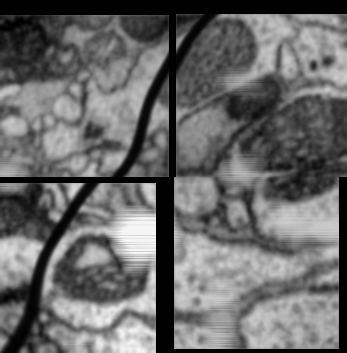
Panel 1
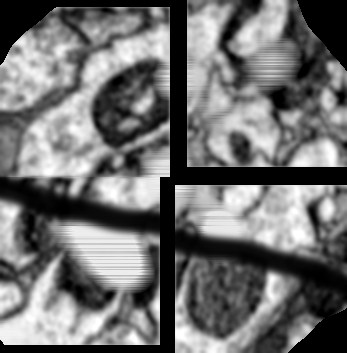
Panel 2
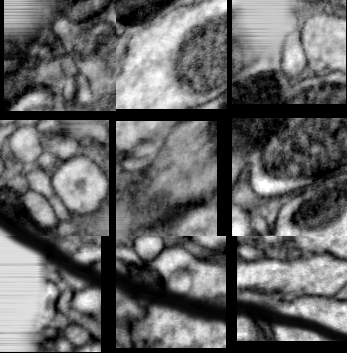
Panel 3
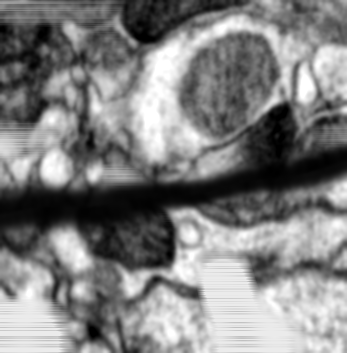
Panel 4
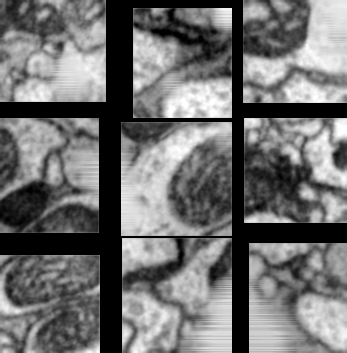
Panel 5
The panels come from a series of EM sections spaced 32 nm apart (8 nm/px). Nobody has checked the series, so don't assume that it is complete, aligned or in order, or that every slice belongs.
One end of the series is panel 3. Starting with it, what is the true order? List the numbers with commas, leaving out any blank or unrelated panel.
3, 4, 1, 5, 2

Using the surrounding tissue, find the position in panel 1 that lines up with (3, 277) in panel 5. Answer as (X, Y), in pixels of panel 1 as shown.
(234, 144)

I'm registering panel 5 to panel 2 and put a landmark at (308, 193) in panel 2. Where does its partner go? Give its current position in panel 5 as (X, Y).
(42, 85)

